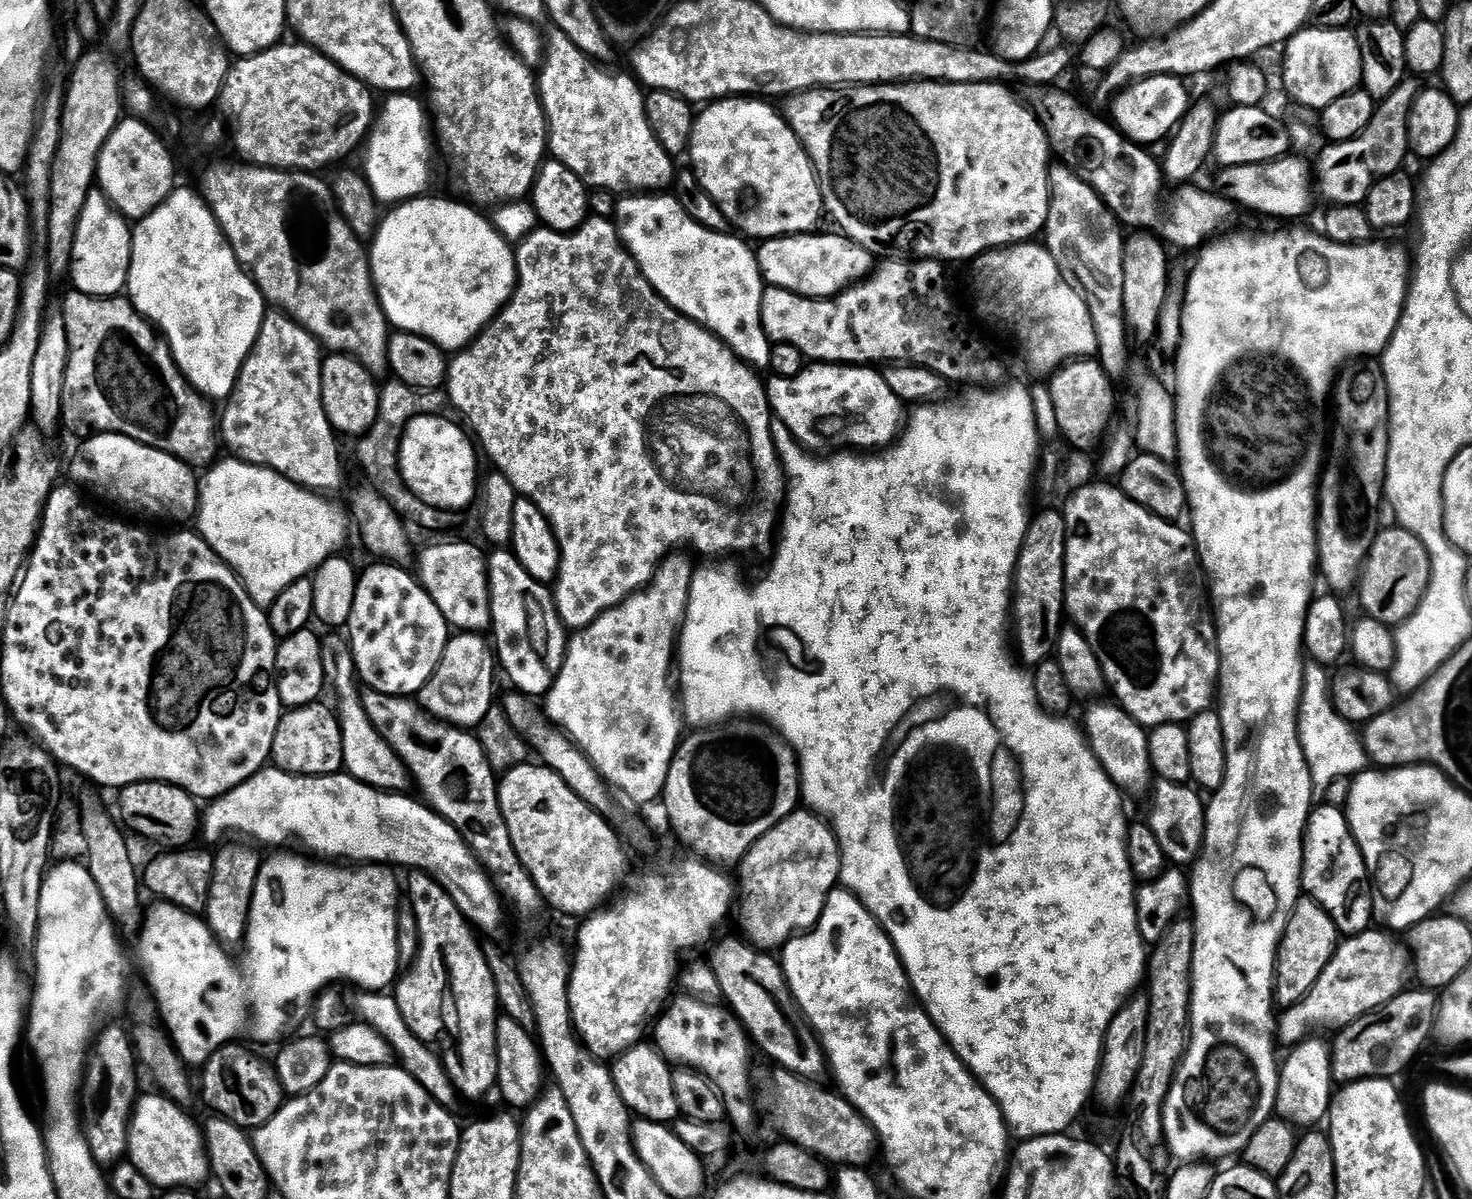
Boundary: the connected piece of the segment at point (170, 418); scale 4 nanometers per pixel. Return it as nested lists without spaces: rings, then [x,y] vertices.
[[[75,290],[69,293],[62,300],[70,338],[62,424],[72,432],[83,434],[116,432],[119,436],[134,438],[140,444],[177,456],[189,466],[211,465],[218,456],[218,420],[215,415],[212,417],[213,405],[182,375],[168,341],[127,298],[87,296]]]

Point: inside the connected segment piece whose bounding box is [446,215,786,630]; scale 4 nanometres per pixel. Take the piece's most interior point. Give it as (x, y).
(590, 392)

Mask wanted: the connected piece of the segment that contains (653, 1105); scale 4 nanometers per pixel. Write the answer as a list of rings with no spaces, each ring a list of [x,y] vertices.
[[[641,1042],[627,1048],[621,1056],[615,1057],[611,1065],[614,1086],[622,1094],[628,1111],[639,1119],[671,1125],[681,1119],[682,1113],[674,1090],[673,1065],[664,1059],[660,1049],[648,1042]]]

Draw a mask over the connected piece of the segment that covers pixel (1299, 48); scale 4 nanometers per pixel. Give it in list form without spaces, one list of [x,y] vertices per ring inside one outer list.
[[[1305,26],[1283,45],[1284,88],[1304,110],[1322,110],[1342,94],[1362,84],[1362,56],[1355,35],[1347,27]]]

